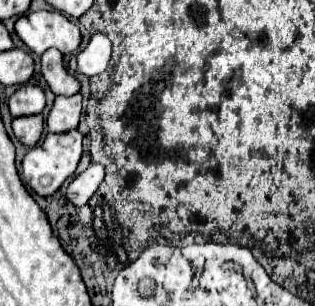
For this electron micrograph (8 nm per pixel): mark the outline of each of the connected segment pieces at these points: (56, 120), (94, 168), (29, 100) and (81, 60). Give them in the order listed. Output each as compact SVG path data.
M74 94L74 96L56 96L54 106L50 110L48 116L48 130L54 134L60 132L68 132L78 128L78 120L80 120L80 110L82 110L82 94Z
M92 164L86 172L78 174L70 186L68 186L68 194L66 198L74 204L74 206L84 206L92 194L98 190L100 182L104 180L104 166L100 164Z
M24 84L20 86L12 96L10 96L10 114L14 118L18 116L28 116L28 114L40 114L46 106L46 98L44 92L40 90L40 86L34 84Z
M94 34L88 42L88 46L74 58L74 72L80 72L88 78L98 76L100 72L106 70L108 62L110 62L110 54L112 54L112 46L106 34Z

